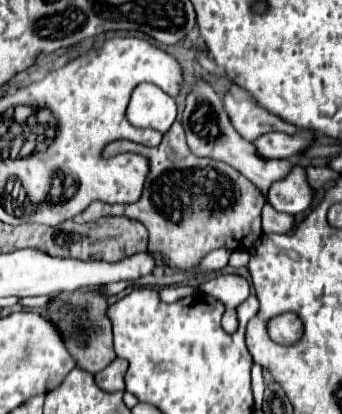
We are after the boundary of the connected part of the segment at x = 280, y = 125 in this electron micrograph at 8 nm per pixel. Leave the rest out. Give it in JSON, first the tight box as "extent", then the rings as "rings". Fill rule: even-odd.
{"extent":[224,93,296,141],"rings":[[[226,93],[224,95],[224,107],[226,107],[226,113],[230,115],[234,129],[248,141],[254,141],[268,131],[280,131],[286,135],[296,133],[294,125],[268,113],[264,107],[260,107],[258,103],[250,101],[250,99],[238,101],[238,99],[234,99],[232,93]]]}

